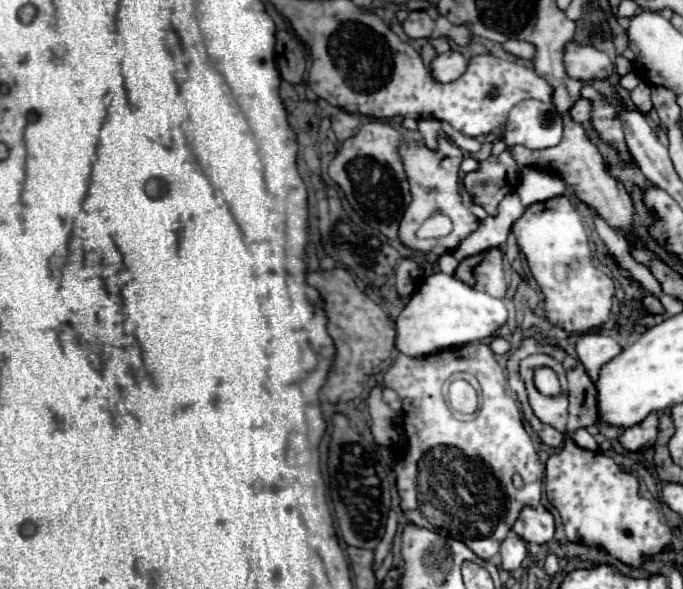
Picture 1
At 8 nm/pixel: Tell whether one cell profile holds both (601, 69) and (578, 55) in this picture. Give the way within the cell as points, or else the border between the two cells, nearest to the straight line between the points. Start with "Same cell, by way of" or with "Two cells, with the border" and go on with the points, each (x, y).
Same cell, by way of (590, 62)

